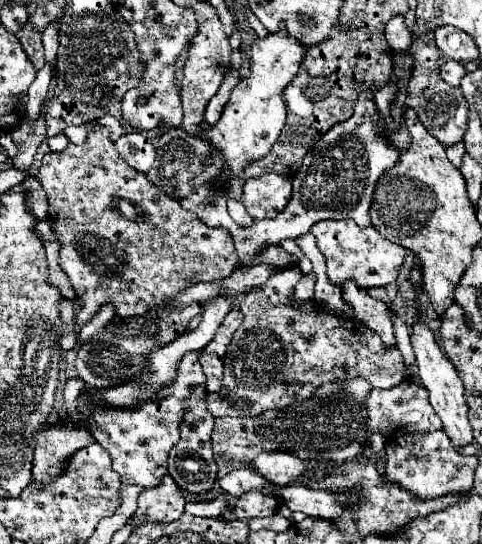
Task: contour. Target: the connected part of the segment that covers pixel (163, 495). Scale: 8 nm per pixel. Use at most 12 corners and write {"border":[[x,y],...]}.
{"border":[[167,474],[141,492],[133,526],[173,522],[185,492]]}

